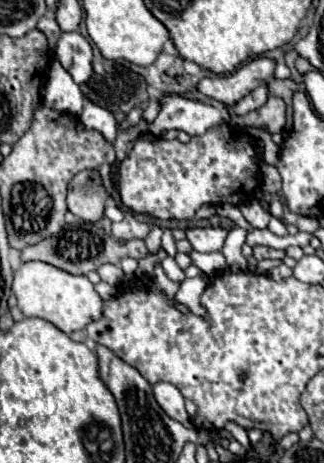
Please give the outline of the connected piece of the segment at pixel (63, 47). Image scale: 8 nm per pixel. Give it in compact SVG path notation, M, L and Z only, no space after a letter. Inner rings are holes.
M78 31L62 33L56 43L54 55L62 63L62 67L66 67L66 71L70 71L72 79L78 85L82 85L90 79L90 75L92 75L92 47Z

